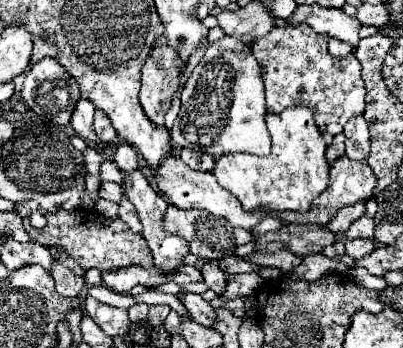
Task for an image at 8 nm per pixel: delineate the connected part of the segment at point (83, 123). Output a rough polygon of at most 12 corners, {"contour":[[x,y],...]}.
{"contour":[[79,100],[73,130],[97,150],[107,150],[109,144],[101,142],[93,132],[95,106]]}

